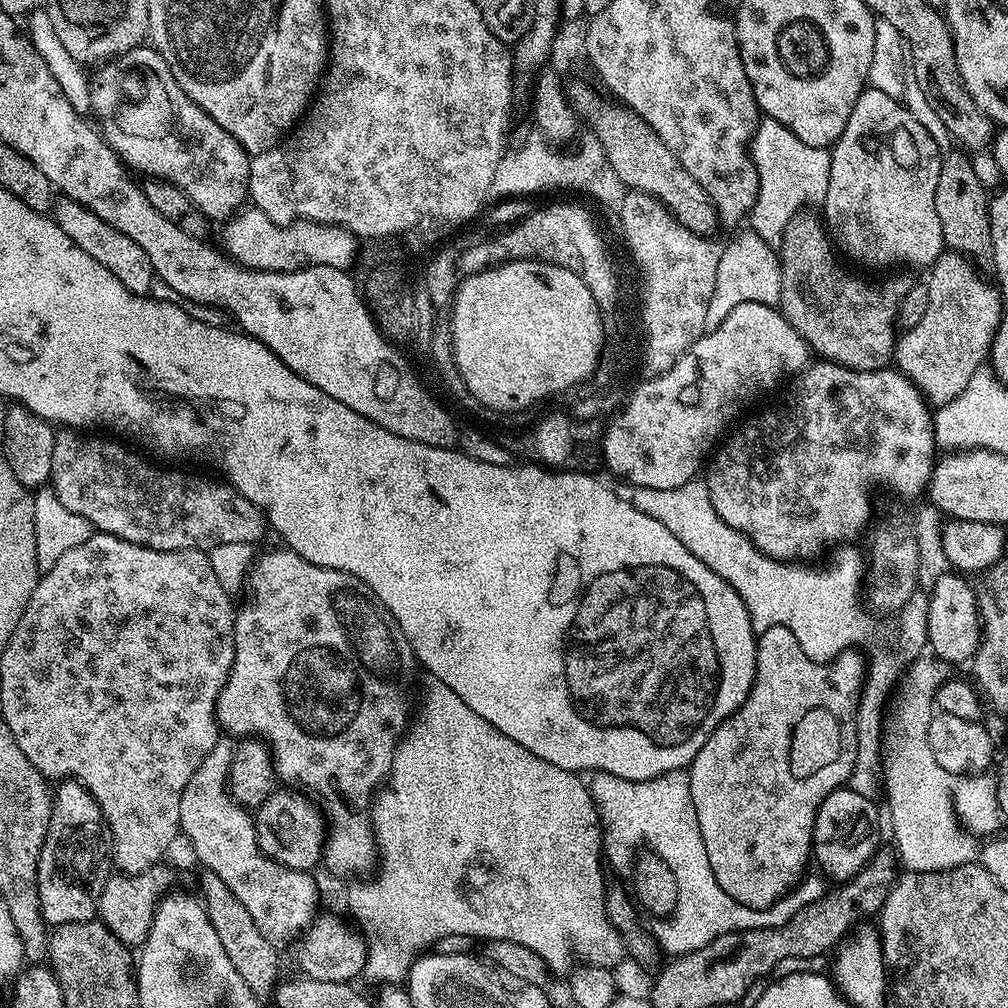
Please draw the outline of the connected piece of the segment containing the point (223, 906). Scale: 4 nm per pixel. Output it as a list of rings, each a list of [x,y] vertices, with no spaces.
[[[203,869],[200,876],[201,901],[204,903],[211,925],[217,931],[222,946],[226,949],[226,956],[233,963],[234,968],[241,975],[242,980],[250,986],[251,992],[257,999],[267,999],[275,989],[278,974],[277,947],[269,942],[262,930],[254,923],[254,918],[247,913],[246,906],[235,898],[234,892],[226,886],[226,882],[213,871]]]

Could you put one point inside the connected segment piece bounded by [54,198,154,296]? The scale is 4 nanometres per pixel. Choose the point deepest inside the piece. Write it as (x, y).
(122, 256)

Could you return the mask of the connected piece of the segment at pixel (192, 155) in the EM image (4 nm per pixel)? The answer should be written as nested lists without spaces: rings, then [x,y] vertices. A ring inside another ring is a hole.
[[[133,48],[115,63],[105,63],[97,72],[100,73],[90,80],[91,115],[96,116],[100,135],[116,155],[133,173],[145,172],[145,177],[166,180],[184,191],[209,221],[227,221],[248,196],[250,153],[234,137],[226,134],[202,106],[195,104],[182,86],[178,86],[174,74],[170,74],[170,66],[166,66],[155,48]],[[115,67],[120,72],[137,68],[144,75],[148,89],[141,100],[123,100],[124,92],[116,81]]]

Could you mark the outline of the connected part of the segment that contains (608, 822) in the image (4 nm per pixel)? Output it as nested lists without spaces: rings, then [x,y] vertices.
[[[687,771],[666,772],[649,780],[627,780],[614,774],[597,772],[591,777],[590,791],[600,815],[600,827],[604,833],[602,852],[607,863],[616,868],[631,869],[637,851],[635,848],[645,840],[647,851],[666,862],[666,866],[670,866],[670,874],[674,874],[674,882],[678,882],[676,911],[665,923],[669,924],[664,932],[654,936],[655,943],[659,947],[661,944],[669,952],[669,957],[685,956],[706,946],[724,932],[781,928],[791,916],[802,910],[802,906],[814,902],[826,891],[825,881],[819,875],[808,874],[768,908],[754,909],[734,902],[734,898],[718,886],[710,870],[706,846],[702,846],[702,830],[698,830],[698,814],[694,814],[694,802],[690,798]]]

